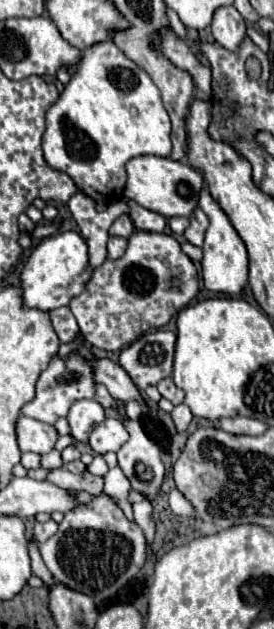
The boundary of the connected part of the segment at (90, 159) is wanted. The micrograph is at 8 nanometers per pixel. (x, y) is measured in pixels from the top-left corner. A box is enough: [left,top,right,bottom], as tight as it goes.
[43,42,171,204]

